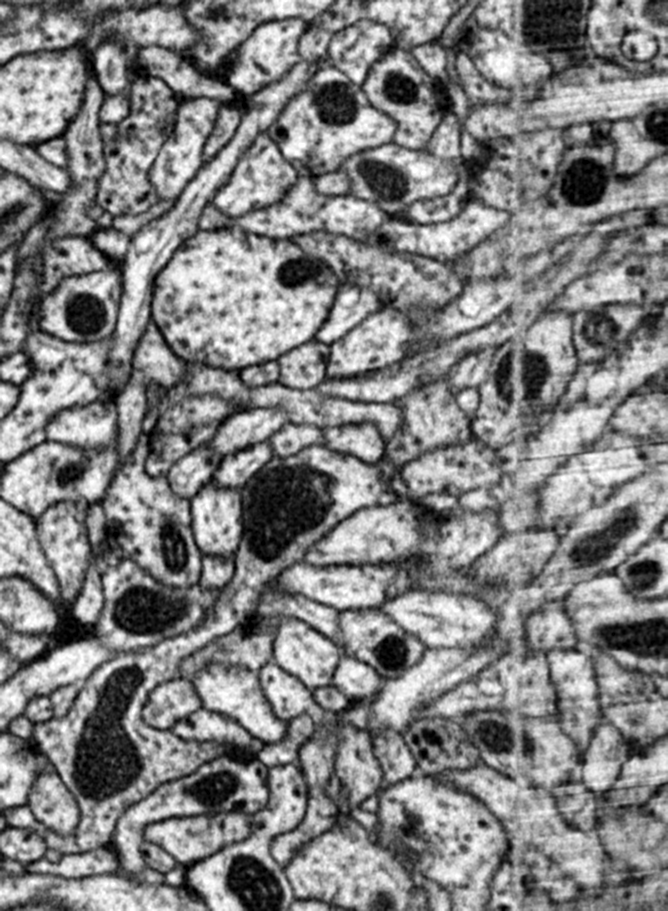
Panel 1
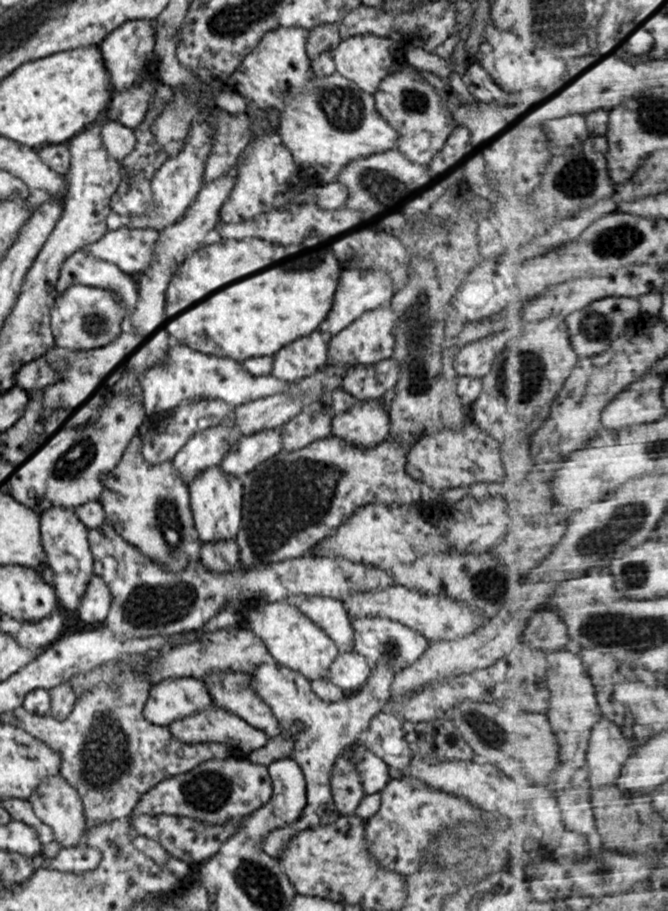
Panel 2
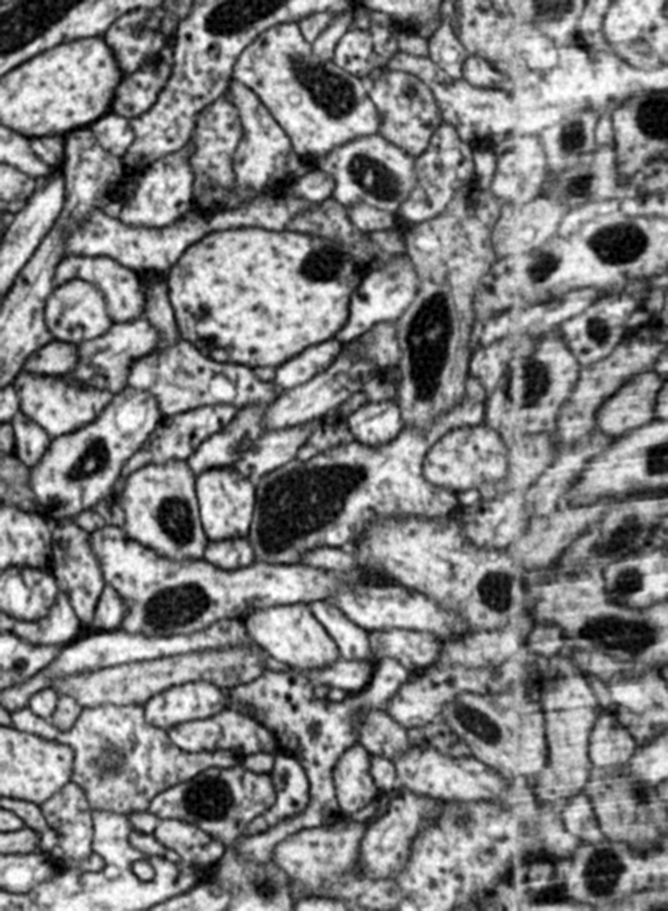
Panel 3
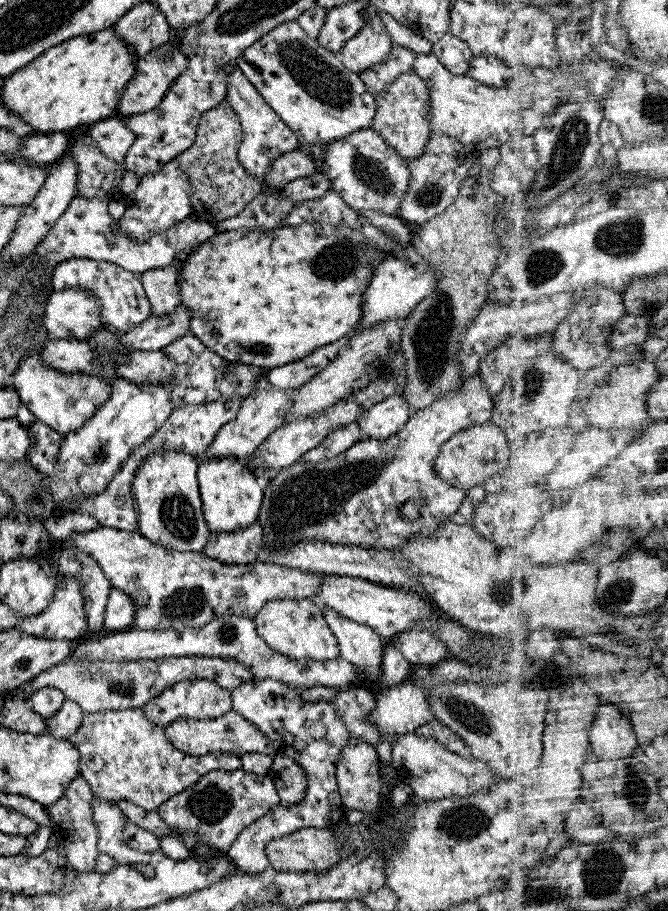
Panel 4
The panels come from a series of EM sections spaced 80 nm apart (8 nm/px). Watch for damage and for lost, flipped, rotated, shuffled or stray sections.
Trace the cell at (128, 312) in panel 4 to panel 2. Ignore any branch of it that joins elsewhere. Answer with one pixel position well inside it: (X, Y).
(78, 269)

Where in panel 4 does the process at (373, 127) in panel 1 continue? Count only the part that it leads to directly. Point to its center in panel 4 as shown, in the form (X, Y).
(321, 101)

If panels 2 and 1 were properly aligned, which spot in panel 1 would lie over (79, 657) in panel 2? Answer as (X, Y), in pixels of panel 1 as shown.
(83, 662)

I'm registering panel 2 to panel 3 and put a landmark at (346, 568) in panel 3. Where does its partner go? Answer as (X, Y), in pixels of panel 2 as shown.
(342, 563)

